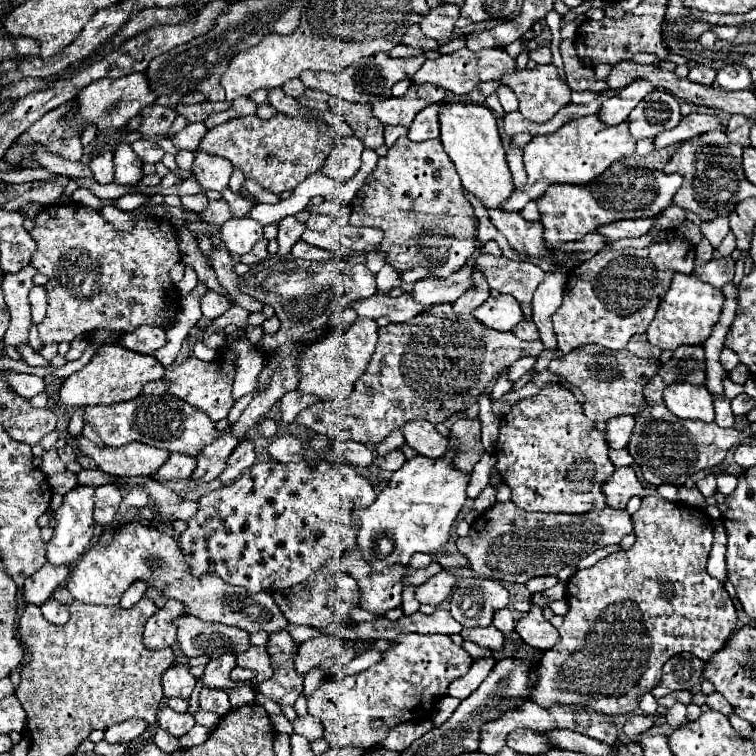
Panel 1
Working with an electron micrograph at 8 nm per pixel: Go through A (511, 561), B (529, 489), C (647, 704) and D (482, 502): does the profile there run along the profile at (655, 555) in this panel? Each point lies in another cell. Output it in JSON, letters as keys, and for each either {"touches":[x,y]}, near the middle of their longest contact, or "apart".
{"A":{"touches":[632,522]},"B":"apart","C":{"touches":[641,697]},"D":"apart"}

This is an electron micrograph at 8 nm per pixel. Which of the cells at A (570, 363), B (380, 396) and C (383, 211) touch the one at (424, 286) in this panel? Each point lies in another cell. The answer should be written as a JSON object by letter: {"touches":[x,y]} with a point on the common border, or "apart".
{"A":"apart","B":{"touches":[440,303]},"C":{"touches":[449,274]}}

